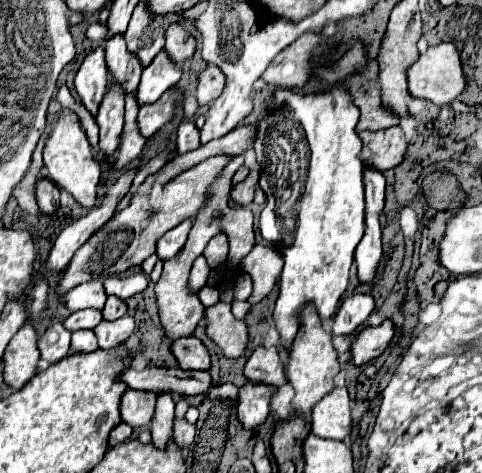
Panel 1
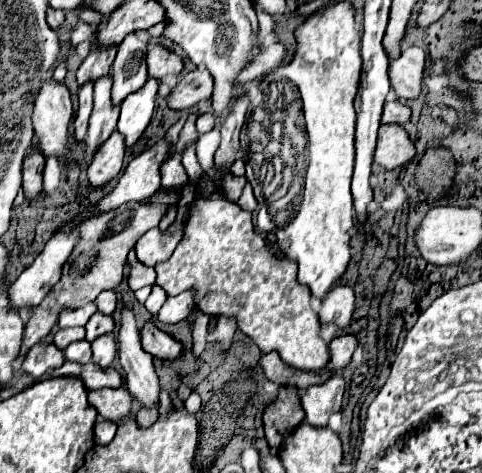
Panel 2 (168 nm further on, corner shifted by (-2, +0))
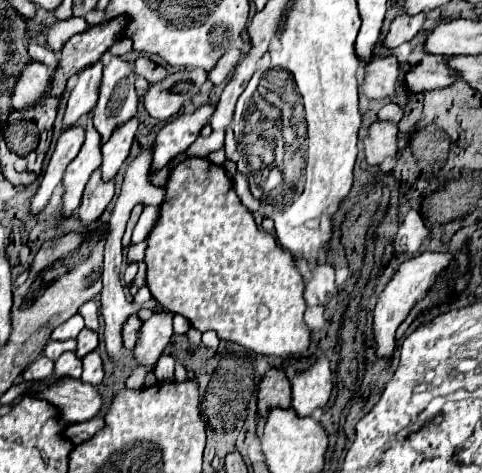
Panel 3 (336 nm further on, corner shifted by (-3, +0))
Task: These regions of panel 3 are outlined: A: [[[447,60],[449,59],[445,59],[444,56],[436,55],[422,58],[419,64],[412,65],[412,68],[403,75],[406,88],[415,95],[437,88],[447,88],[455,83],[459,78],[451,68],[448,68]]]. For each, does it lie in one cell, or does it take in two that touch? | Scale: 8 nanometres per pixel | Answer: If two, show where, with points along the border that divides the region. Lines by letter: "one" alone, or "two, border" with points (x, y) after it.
A: one

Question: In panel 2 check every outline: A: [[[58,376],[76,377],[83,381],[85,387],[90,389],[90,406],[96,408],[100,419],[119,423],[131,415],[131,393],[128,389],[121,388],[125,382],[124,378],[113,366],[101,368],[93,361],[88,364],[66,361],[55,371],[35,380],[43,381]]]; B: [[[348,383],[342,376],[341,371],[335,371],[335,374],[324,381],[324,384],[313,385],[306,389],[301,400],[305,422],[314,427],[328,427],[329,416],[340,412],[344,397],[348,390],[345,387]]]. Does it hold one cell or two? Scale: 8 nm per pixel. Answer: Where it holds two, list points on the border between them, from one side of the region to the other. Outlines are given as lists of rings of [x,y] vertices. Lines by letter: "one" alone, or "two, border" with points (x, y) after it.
A: two, border (120, 388), (106, 386), (90, 390)
B: one

